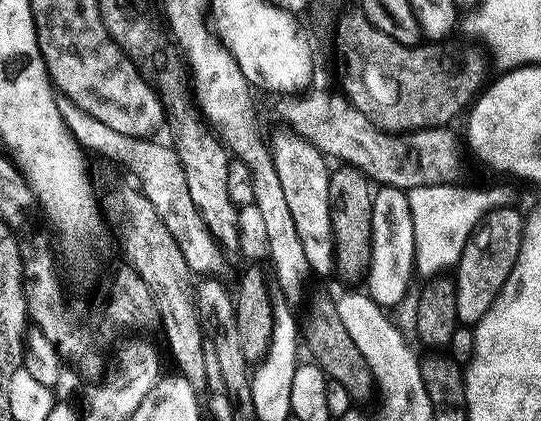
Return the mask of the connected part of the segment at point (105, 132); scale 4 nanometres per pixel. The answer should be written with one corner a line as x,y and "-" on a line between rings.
57,93
55,100
67,130
82,149
89,153
92,151
114,162
119,161
132,173
138,174
141,192
152,202
152,206
156,208
156,212
162,217
172,236
176,237
178,233
183,232
205,234
208,231
197,208
192,203
191,193
188,192
186,172
173,147
154,142
158,140
124,136
123,133
113,131
108,125
88,115
82,108
78,108
72,100
68,100
62,94

